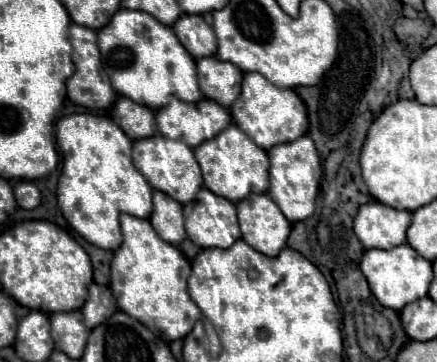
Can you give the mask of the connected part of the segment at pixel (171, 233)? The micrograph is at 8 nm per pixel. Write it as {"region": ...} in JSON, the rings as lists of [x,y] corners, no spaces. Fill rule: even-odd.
{"region":[[[153,190],[153,212],[149,222],[155,226],[159,238],[171,242],[173,246],[185,238],[183,206],[159,190]]]}

